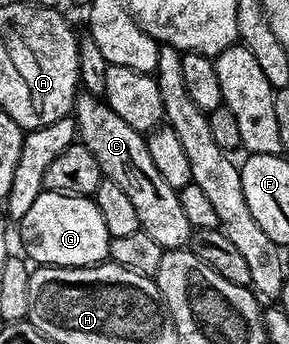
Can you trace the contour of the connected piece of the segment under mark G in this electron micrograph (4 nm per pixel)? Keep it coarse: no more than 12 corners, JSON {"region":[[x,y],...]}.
{"region":[[42,191],[18,221],[33,265],[108,260],[95,199]]}

